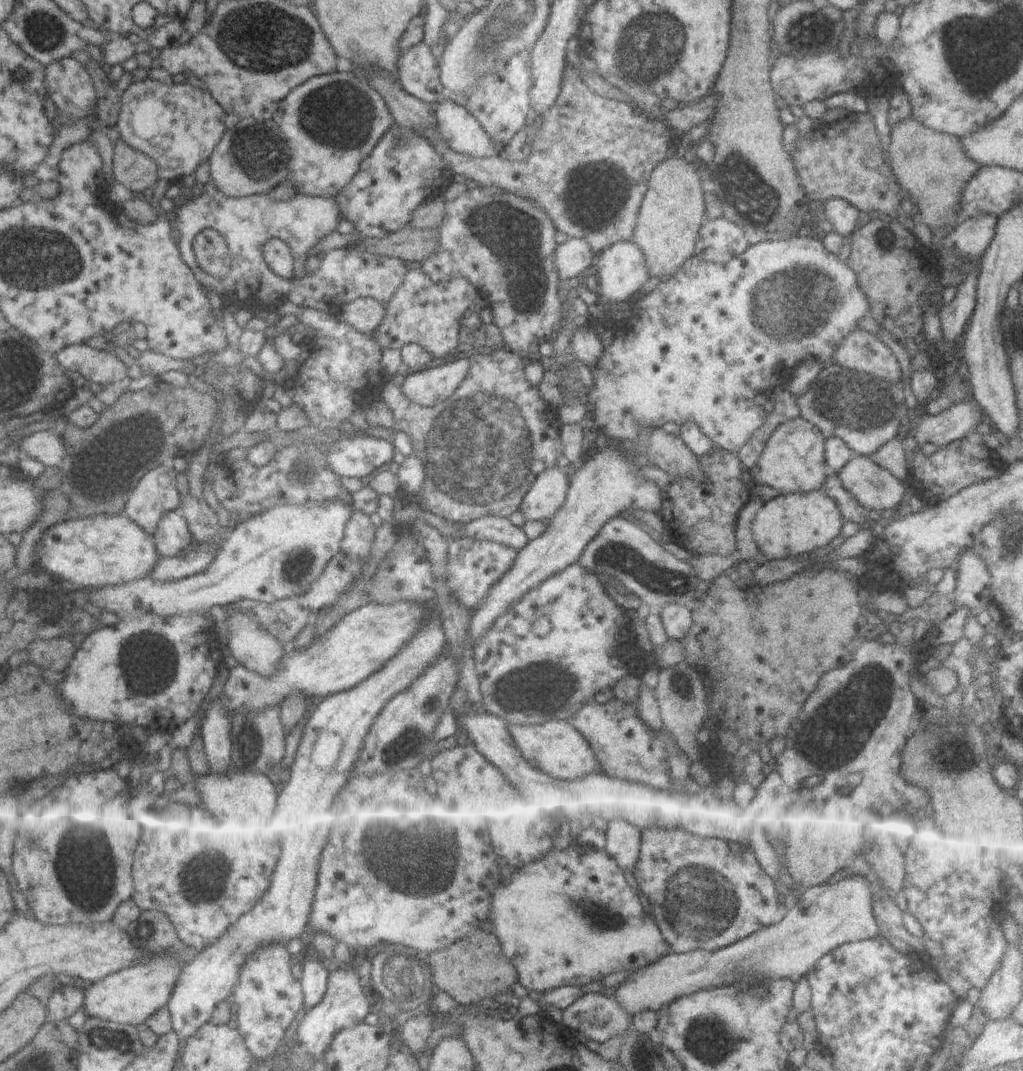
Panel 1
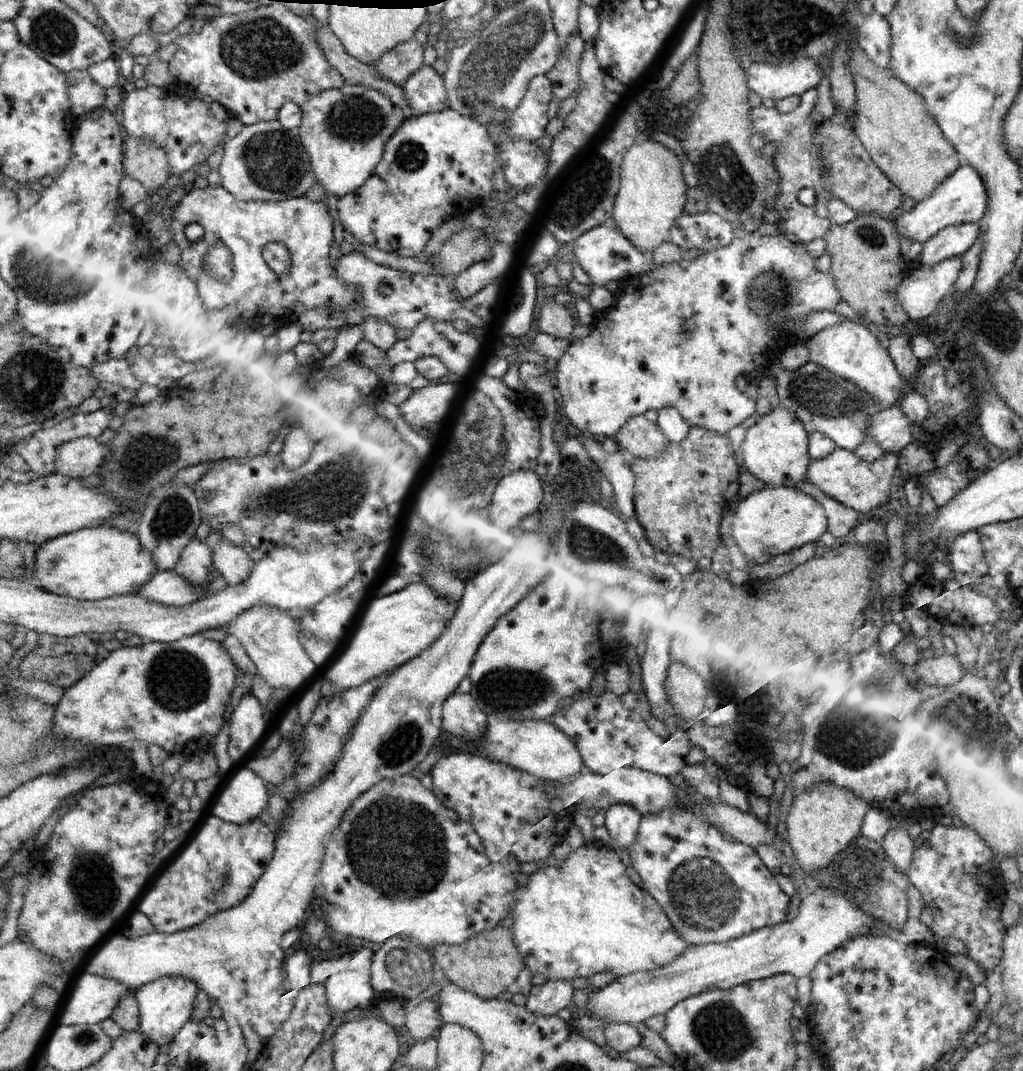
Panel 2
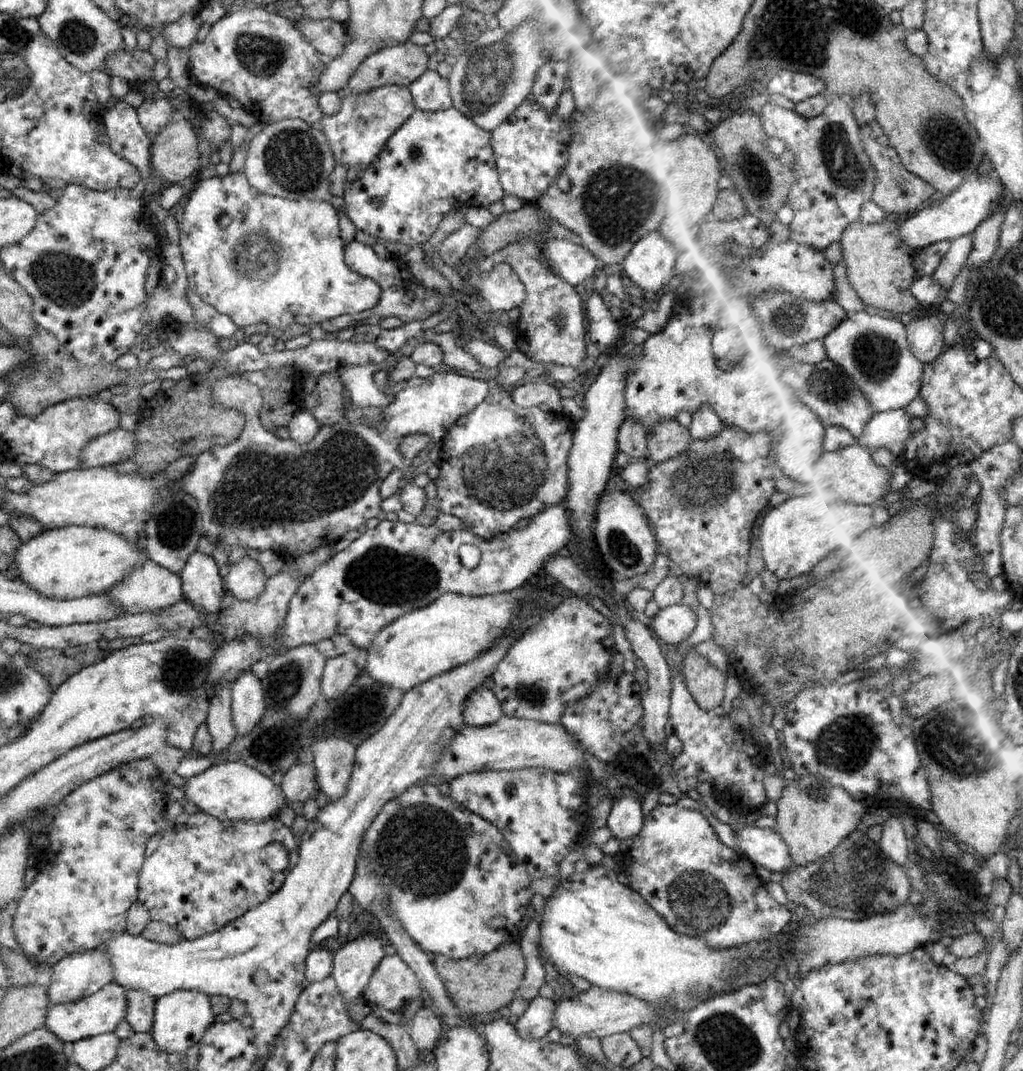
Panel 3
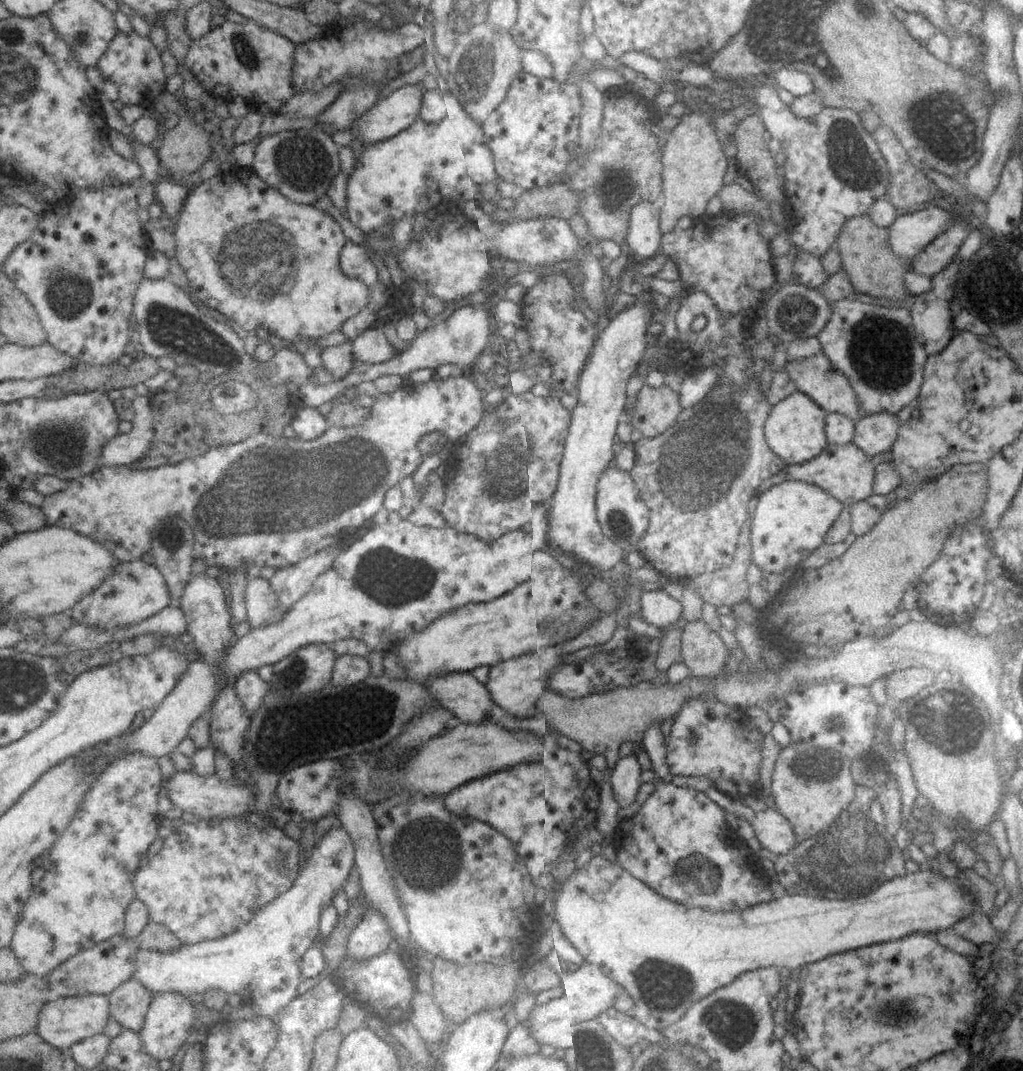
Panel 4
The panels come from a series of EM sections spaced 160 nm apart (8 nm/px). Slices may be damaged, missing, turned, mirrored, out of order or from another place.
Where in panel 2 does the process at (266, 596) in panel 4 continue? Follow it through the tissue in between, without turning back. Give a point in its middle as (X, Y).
(233, 564)

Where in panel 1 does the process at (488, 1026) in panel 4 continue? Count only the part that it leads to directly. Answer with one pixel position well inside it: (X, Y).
(450, 1068)

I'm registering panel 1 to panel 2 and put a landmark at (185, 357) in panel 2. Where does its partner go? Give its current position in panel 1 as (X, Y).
(170, 345)

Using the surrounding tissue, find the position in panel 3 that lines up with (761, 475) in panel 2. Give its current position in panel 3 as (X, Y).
(794, 484)

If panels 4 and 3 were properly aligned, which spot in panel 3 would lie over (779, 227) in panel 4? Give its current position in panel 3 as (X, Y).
(776, 231)

